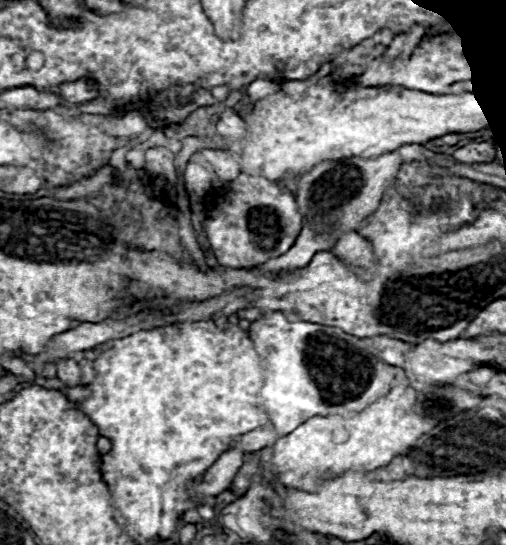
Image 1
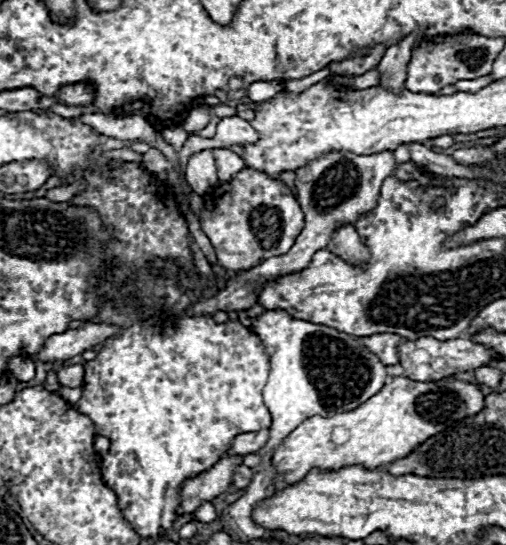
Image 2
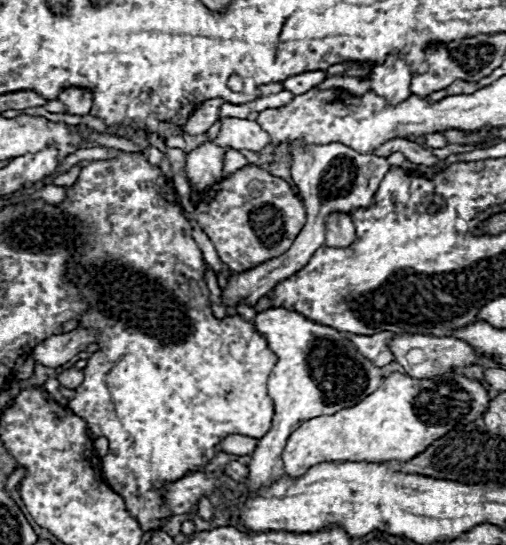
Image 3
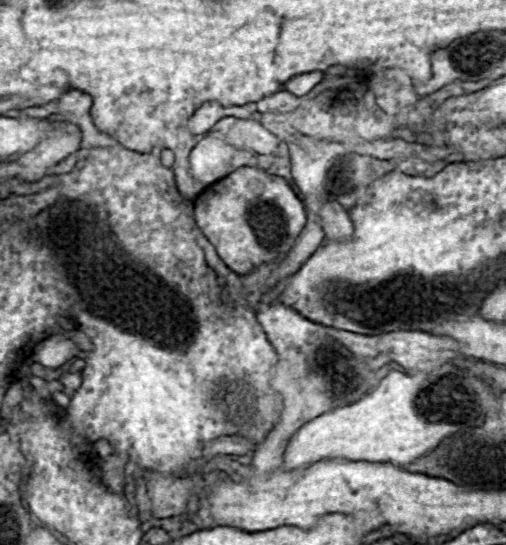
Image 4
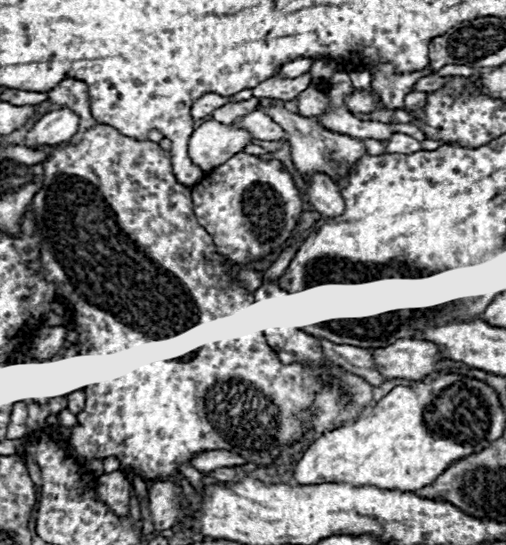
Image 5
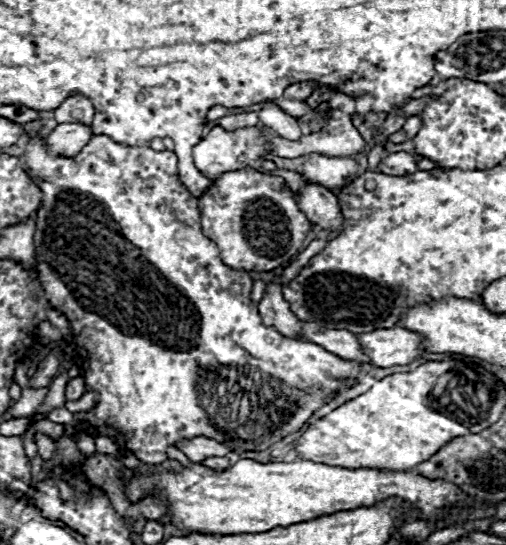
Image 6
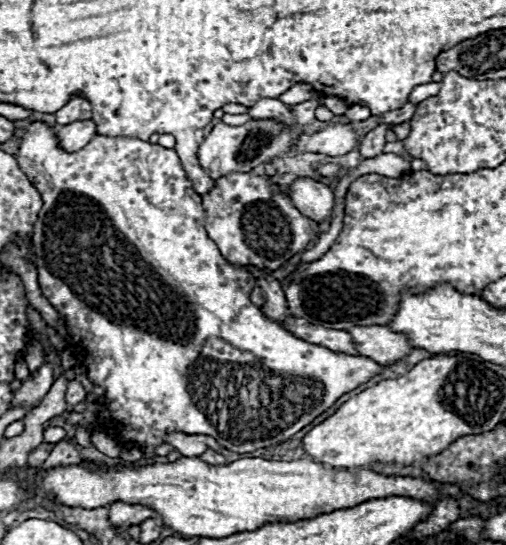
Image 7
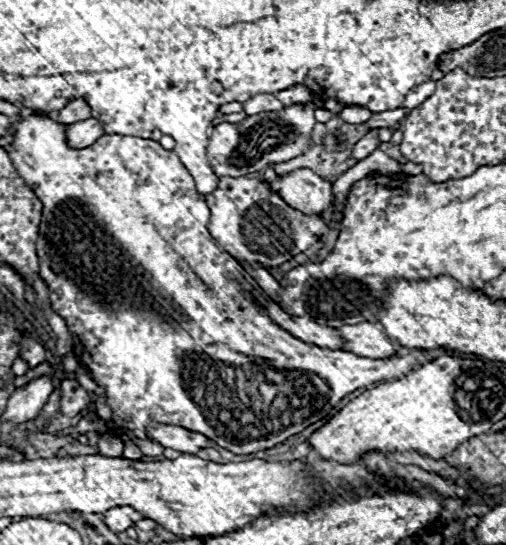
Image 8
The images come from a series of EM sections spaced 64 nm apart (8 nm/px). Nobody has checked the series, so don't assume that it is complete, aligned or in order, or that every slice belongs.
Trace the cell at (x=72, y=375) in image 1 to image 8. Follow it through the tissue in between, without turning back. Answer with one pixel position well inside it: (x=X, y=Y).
(x=74, y=399)

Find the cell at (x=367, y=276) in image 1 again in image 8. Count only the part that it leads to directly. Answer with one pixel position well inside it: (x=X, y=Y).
(x=304, y=190)

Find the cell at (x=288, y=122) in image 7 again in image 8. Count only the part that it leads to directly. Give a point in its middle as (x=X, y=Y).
(x=263, y=103)

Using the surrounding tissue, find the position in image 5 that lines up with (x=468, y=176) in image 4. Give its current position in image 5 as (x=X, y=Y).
(x=462, y=155)

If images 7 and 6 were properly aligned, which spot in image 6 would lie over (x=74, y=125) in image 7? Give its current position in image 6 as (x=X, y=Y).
(x=74, y=125)

